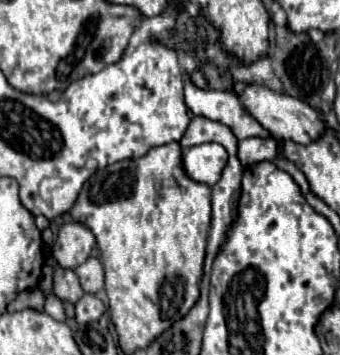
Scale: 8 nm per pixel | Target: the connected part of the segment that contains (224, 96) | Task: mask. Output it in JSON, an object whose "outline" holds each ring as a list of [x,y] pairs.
{"outline":[[[193,83],[185,85],[185,105],[195,113],[213,121],[221,121],[235,133],[237,139],[269,137],[269,133],[245,113],[241,101],[231,91],[197,89]]]}

